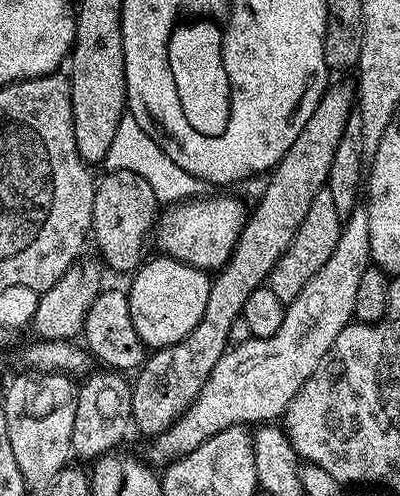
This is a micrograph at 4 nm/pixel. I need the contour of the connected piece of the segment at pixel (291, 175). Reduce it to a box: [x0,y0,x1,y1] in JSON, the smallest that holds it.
[131,81,356,436]

